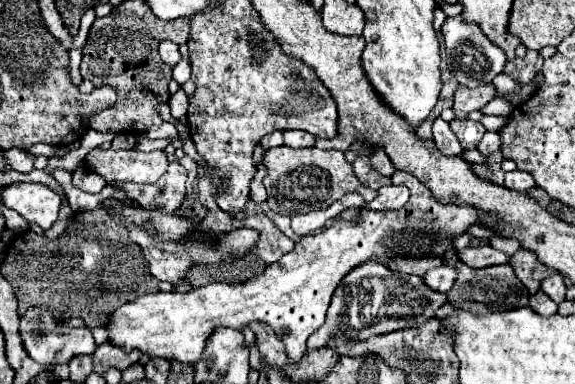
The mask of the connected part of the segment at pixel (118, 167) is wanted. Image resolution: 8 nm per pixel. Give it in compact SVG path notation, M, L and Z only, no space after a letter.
M94 148L86 156L86 162L88 162L88 168L100 174L106 182L122 180L122 182L154 184L164 176L168 168L168 158L164 150L138 152L138 150Z

